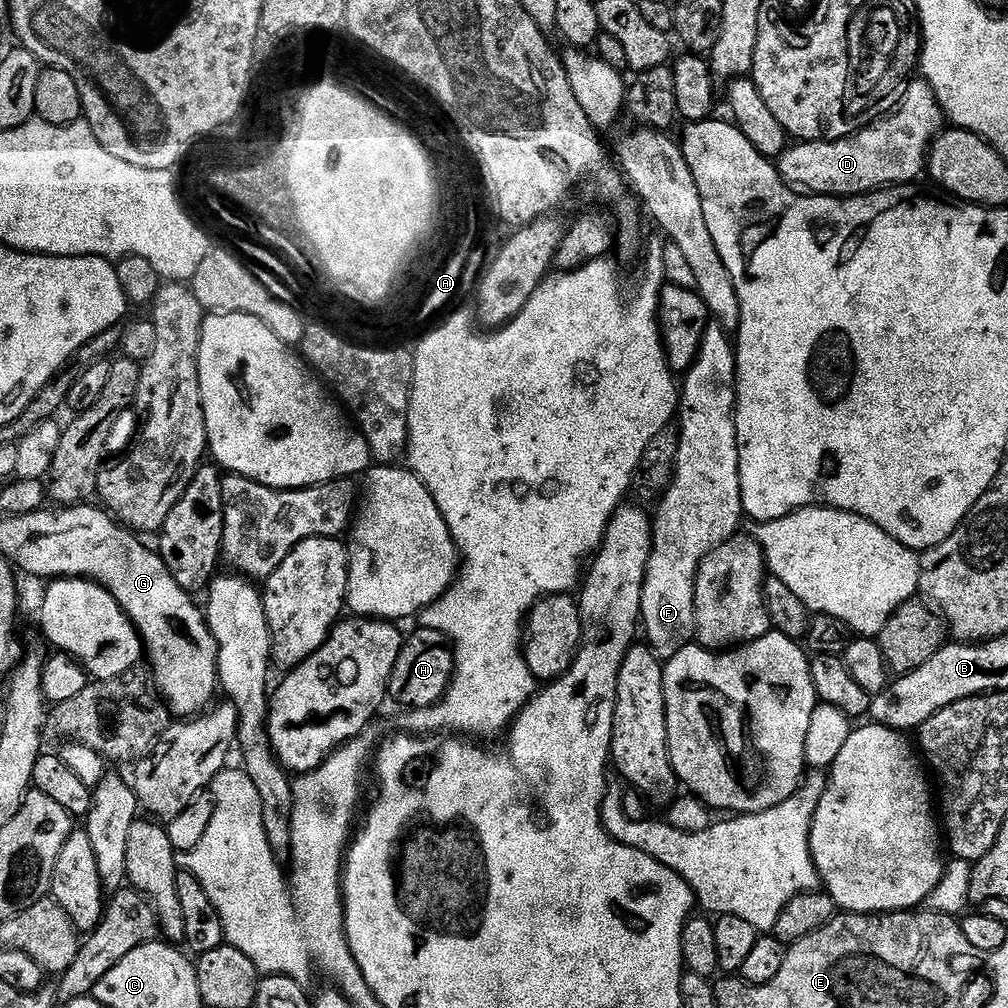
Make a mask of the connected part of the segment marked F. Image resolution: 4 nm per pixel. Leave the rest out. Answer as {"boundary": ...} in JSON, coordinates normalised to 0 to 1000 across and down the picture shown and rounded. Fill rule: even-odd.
{"boundary":[[[703,320],[694,340],[694,349],[678,377],[677,388],[673,393],[675,425],[673,439],[669,444],[671,467],[654,497],[655,505],[649,508],[647,547],[635,594],[635,614],[638,630],[639,627],[643,630],[642,642],[659,657],[667,651],[676,650],[682,644],[679,642],[683,635],[685,639],[688,634],[690,625],[688,581],[694,558],[705,550],[706,545],[731,531],[734,512],[736,516],[739,511],[734,489],[734,455],[730,438],[730,347],[727,334],[713,321]]]}

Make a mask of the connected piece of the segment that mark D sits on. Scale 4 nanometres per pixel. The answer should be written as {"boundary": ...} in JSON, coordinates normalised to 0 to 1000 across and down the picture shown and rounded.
{"boundary":[[[916,77],[906,78],[901,88],[893,92],[889,106],[880,115],[865,120],[860,127],[855,127],[835,139],[803,139],[790,141],[779,147],[772,157],[774,178],[787,188],[797,188],[802,192],[812,194],[828,192],[834,196],[855,194],[882,185],[901,185],[912,180],[909,178],[912,177],[913,170],[915,172],[918,170],[925,140],[933,134],[938,123],[938,113],[933,107],[933,102],[929,100],[929,94],[925,91],[921,80]]]}

